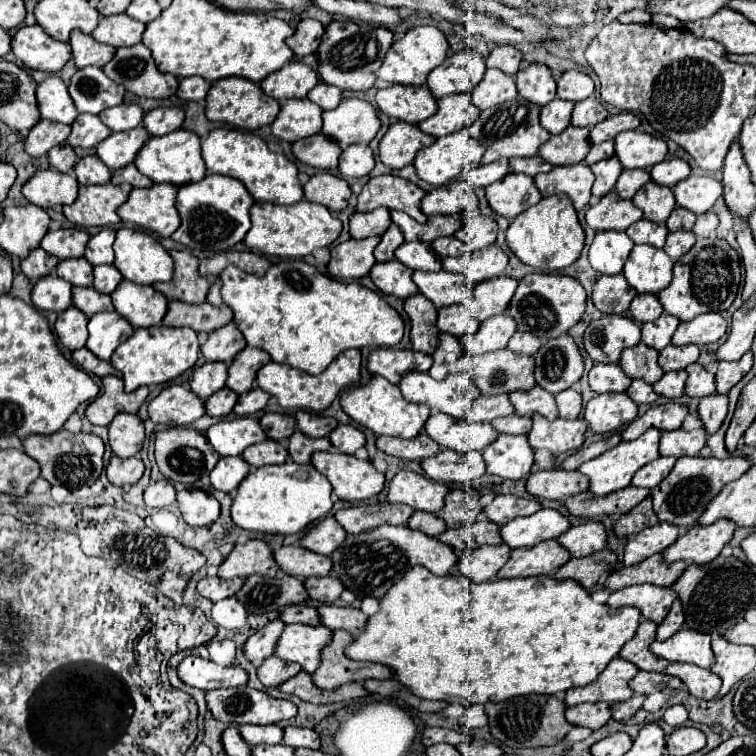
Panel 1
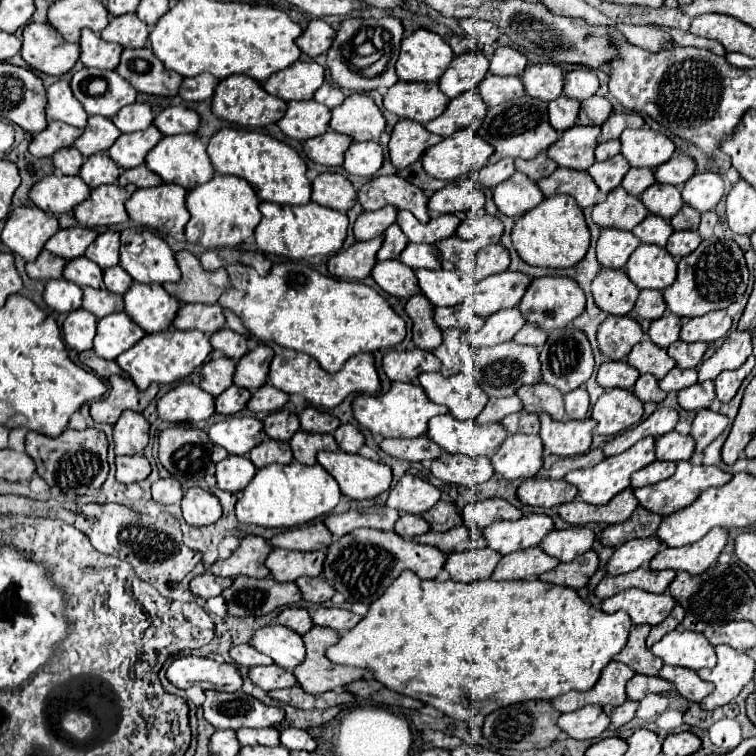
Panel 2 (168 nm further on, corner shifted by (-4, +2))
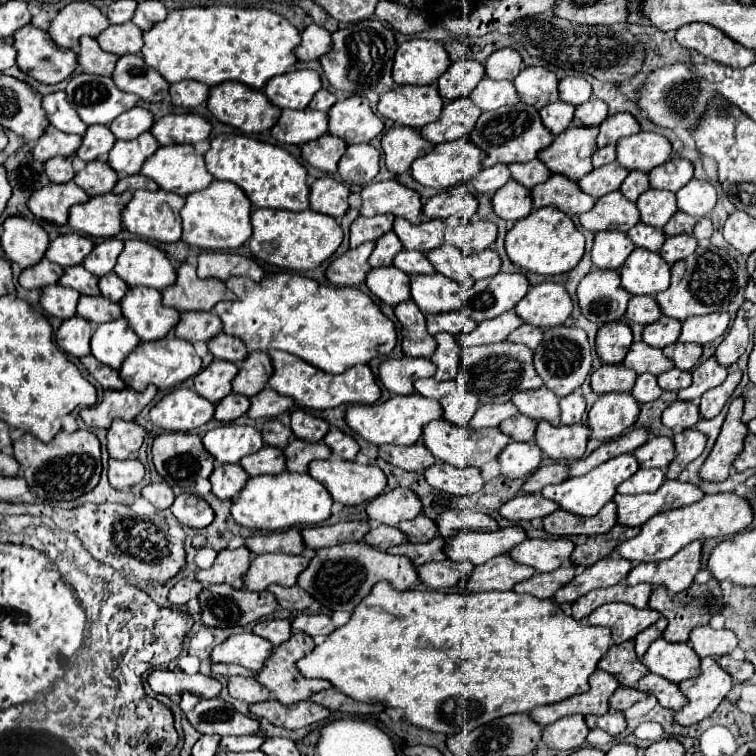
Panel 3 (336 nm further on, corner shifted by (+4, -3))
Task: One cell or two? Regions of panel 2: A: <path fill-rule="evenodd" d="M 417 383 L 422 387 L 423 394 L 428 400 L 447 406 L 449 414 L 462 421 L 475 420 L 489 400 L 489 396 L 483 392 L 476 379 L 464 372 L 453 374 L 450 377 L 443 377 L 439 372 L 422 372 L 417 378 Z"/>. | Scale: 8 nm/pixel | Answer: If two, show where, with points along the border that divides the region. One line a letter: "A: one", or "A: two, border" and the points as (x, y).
A: one

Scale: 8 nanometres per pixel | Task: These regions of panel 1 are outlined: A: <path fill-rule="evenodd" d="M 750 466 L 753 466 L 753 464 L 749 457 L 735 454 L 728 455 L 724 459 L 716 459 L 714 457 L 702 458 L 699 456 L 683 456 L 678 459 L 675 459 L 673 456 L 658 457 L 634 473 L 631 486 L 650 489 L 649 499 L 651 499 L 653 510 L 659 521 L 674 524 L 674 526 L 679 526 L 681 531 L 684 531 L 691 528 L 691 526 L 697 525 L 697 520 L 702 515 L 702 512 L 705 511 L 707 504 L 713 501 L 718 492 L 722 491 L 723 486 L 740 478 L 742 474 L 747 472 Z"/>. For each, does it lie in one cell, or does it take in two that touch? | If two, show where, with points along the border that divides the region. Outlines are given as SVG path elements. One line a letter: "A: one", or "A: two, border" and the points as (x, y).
A: two, border (676, 459), (665, 477), (650, 489)

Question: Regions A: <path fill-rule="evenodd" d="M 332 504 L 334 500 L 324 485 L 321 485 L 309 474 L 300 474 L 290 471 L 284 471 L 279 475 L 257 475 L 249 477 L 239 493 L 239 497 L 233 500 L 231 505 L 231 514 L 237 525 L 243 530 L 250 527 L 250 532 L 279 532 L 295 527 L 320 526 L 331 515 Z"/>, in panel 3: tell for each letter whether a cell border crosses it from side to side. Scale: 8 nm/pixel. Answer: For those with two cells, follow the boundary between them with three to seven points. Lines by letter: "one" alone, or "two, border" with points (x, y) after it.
A: one

